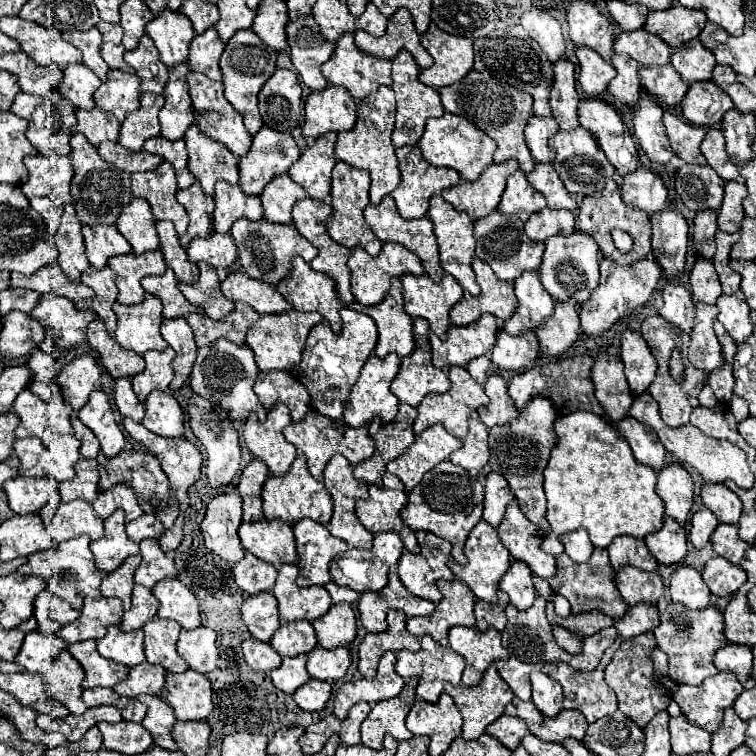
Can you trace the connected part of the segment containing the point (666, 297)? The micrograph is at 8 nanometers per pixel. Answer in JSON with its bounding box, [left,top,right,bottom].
[659,283,693,333]

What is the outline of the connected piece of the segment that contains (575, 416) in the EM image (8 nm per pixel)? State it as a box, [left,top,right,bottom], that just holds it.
[541,411,663,555]

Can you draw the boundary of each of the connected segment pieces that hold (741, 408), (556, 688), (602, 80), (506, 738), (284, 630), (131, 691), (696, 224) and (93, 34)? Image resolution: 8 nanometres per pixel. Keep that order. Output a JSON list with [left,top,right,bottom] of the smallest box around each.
[[729,395,749,421],[531,671,563,717],[575,47,615,97],[487,715,529,749],[271,621,317,657],[113,661,165,697],[693,209,717,259],[61,25,109,81]]

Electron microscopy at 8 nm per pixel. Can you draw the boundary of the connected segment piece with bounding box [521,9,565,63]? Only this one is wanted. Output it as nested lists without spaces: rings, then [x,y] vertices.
[[[529,9],[521,15],[521,25],[527,29],[531,39],[535,39],[551,63],[559,61],[565,55],[565,39],[561,33],[561,25],[549,13]]]

